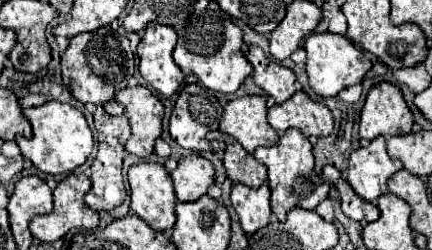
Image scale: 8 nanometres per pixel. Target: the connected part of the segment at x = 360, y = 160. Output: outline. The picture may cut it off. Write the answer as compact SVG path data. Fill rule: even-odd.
M376 137L366 147L350 153L346 181L358 197L374 203L380 195L388 191L388 177L400 169L402 163L392 159L386 151L386 139Z

